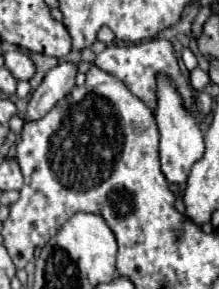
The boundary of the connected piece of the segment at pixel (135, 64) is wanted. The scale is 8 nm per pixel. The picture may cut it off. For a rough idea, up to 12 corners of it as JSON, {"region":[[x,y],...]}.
{"region":[[171,43],[109,45],[95,65],[151,109],[155,77],[167,73],[191,107]]}

